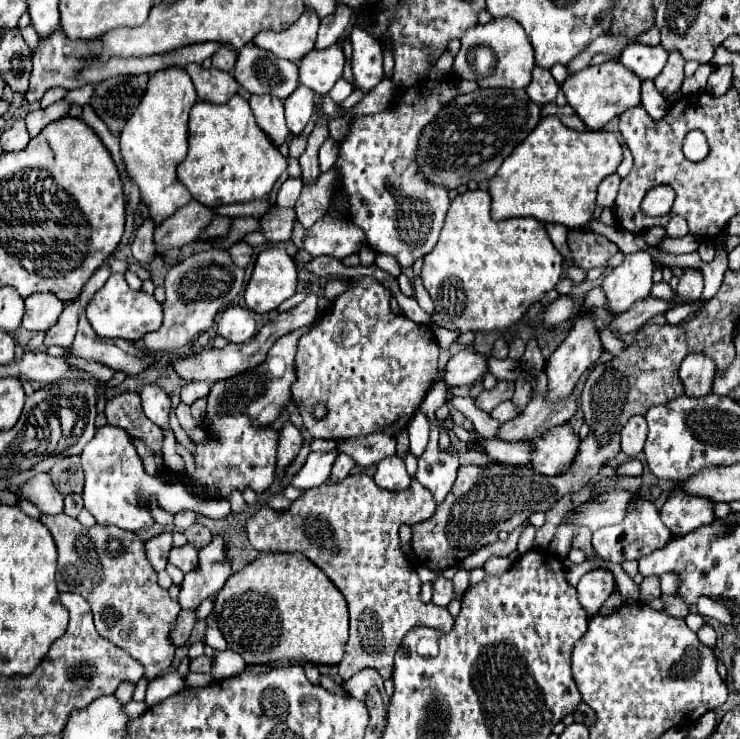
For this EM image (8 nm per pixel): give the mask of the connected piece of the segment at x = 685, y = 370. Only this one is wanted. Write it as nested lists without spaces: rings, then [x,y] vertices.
[[[691,355],[687,357],[687,365],[681,365],[679,379],[683,383],[685,395],[691,397],[703,397],[711,393],[715,377],[715,361],[703,355]]]

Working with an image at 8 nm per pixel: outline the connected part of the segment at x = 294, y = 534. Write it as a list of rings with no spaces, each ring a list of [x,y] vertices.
[[[353,473],[339,483],[327,481],[309,489],[283,513],[277,513],[271,507],[261,507],[245,523],[247,539],[257,551],[303,553],[319,565],[319,569],[345,595],[351,627],[347,651],[339,663],[339,675],[343,681],[367,667],[377,669],[389,679],[401,639],[413,627],[451,631],[453,617],[449,611],[435,603],[421,601],[419,575],[400,545],[399,527],[403,523],[419,523],[425,519],[425,489],[419,481],[411,481],[405,491],[387,491],[377,487],[369,475]]]

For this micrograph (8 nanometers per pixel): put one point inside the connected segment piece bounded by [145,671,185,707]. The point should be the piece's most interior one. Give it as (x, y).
(159, 689)

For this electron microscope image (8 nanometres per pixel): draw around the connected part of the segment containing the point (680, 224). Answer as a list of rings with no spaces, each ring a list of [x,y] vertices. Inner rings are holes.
[[[671,215],[671,219],[669,219],[669,223],[667,223],[665,229],[667,229],[667,237],[671,237],[671,239],[685,237],[689,233],[687,221],[683,217],[679,217],[679,215]]]

